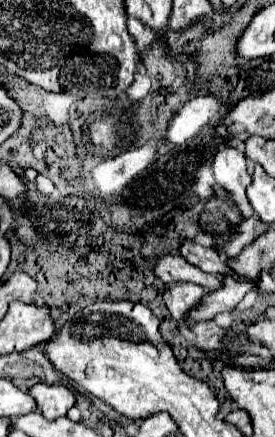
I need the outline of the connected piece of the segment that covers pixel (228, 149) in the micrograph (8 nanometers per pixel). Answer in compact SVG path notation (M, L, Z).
M233 144L221 146L219 150L215 150L213 170L215 170L217 184L231 192L243 216L251 216L253 210L251 210L251 204L247 204L247 196L245 196L245 188L247 184L251 184L251 176L247 170L247 160L243 150Z

